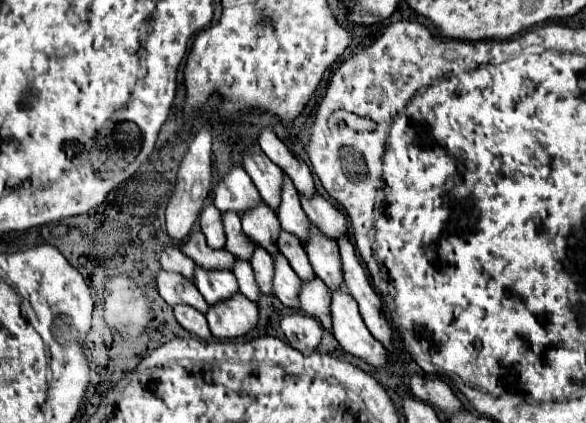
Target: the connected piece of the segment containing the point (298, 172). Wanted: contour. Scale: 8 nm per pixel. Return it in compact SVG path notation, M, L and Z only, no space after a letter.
M263 129L259 135L259 145L263 153L293 181L295 189L299 195L313 197L315 195L315 185L313 185L313 175L309 167L297 159L285 145L279 141L279 137L271 129Z

